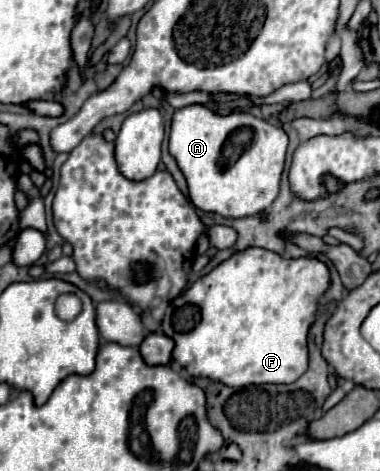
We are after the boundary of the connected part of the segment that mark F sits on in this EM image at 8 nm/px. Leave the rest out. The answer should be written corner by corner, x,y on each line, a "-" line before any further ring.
247,248
195,280
175,298
163,318
163,332
175,340
173,360
193,378
209,378
231,388
249,384
289,384
307,370
307,330
315,322
317,304
329,286
329,270
317,258
285,260
263,248

